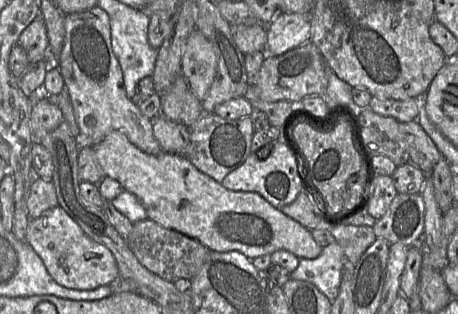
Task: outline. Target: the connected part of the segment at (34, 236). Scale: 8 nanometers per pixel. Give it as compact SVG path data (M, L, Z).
M60 206L53 207L29 221L26 241L42 259L53 280L66 288L92 290L110 284L119 276L112 252L87 236Z

